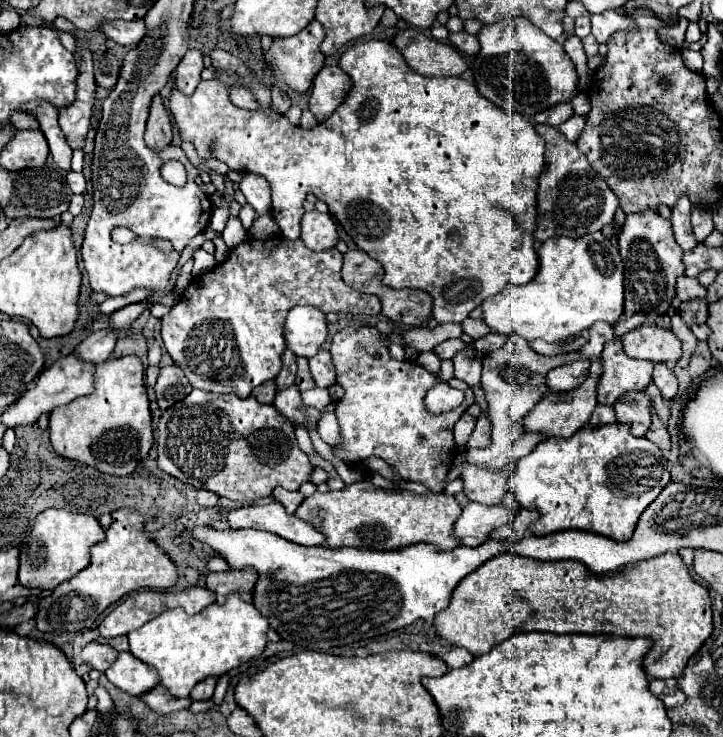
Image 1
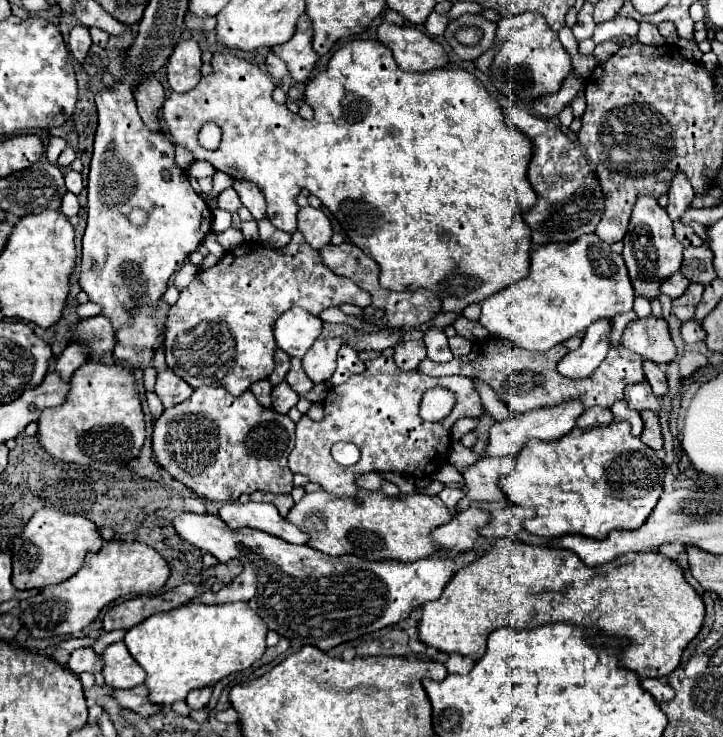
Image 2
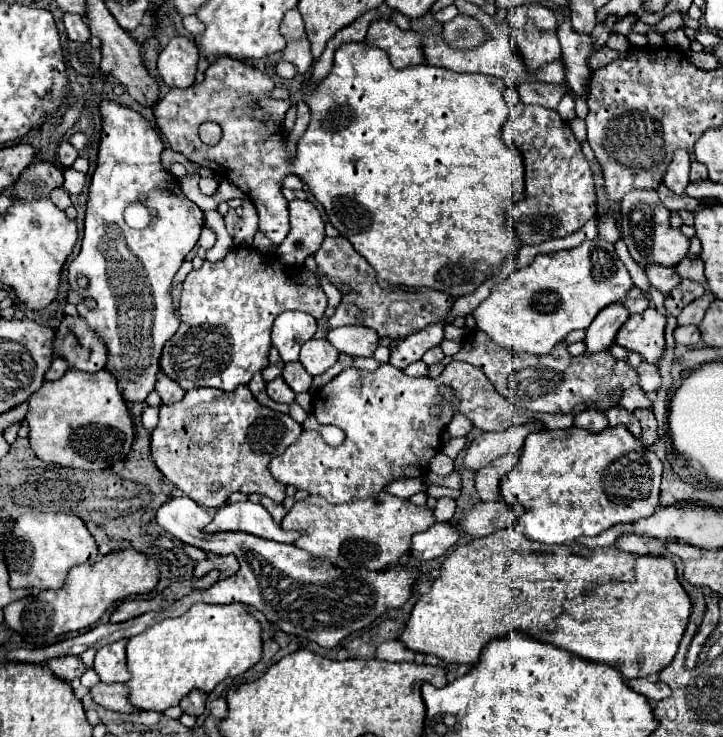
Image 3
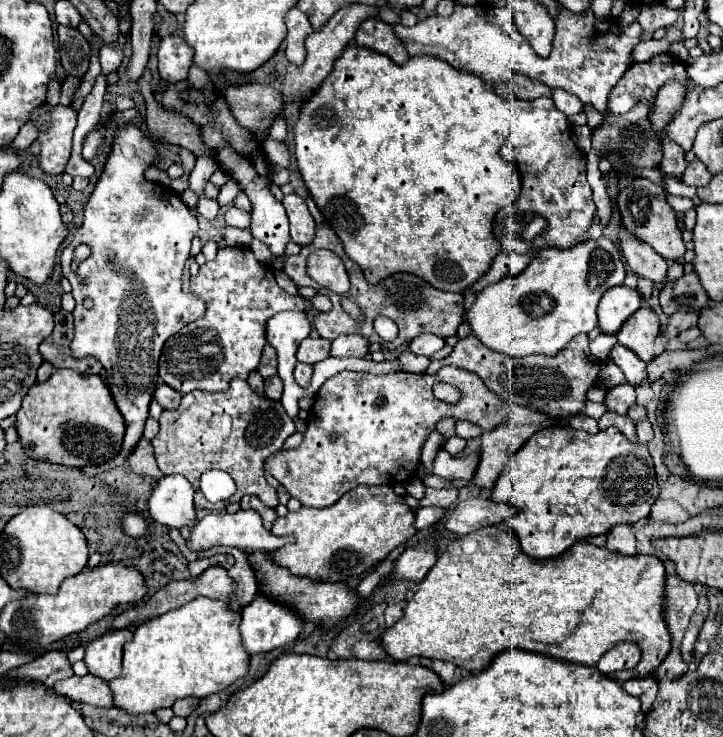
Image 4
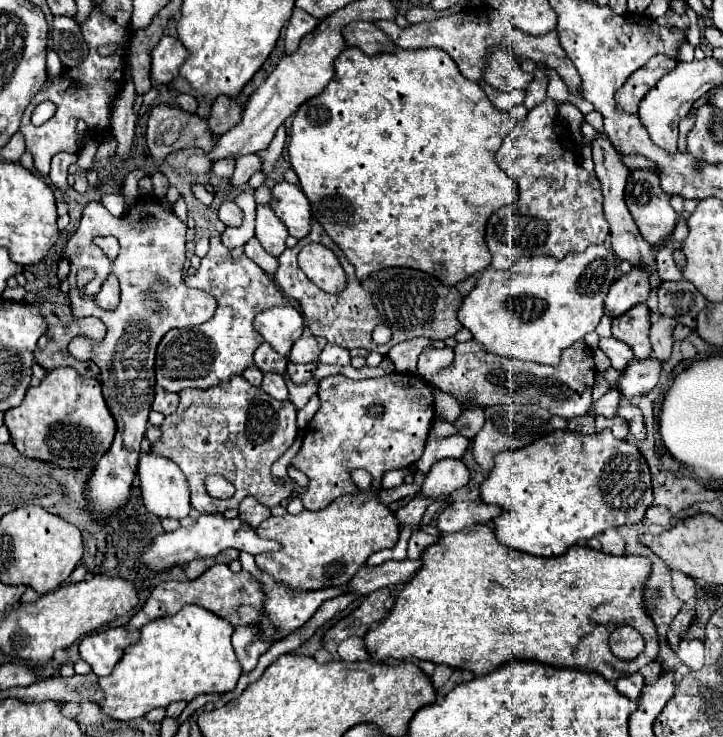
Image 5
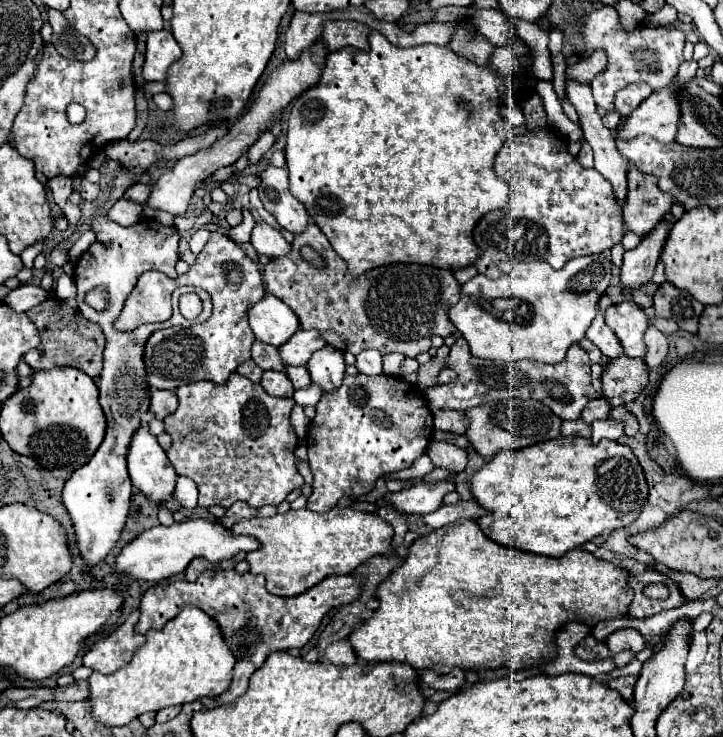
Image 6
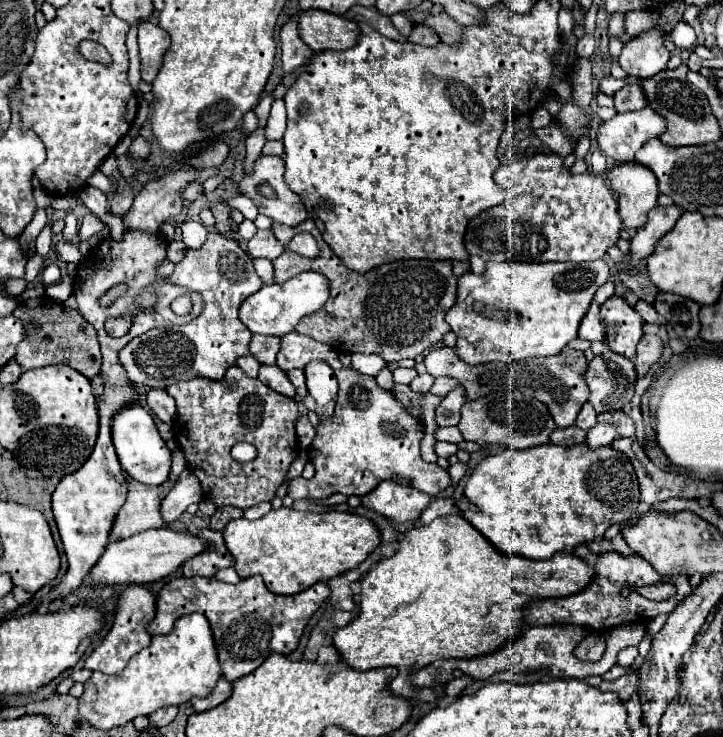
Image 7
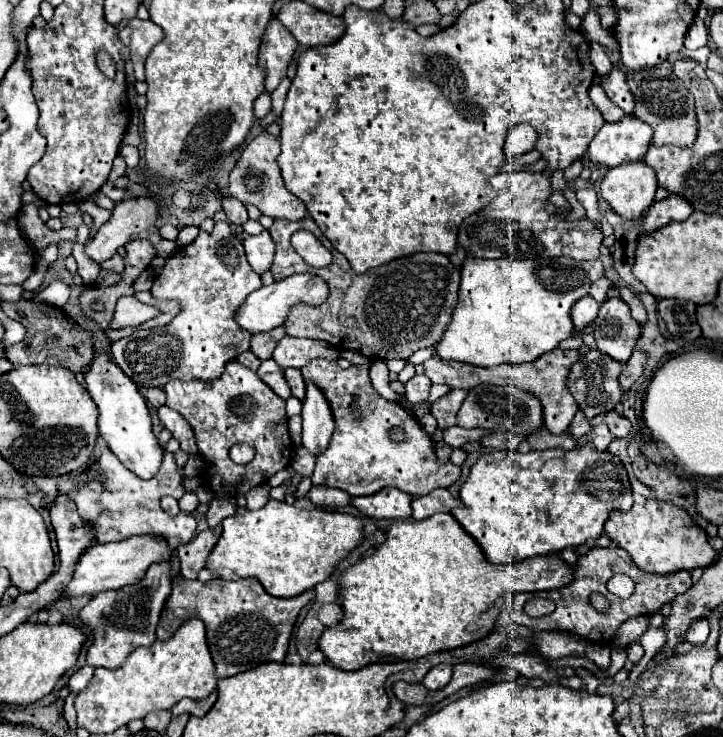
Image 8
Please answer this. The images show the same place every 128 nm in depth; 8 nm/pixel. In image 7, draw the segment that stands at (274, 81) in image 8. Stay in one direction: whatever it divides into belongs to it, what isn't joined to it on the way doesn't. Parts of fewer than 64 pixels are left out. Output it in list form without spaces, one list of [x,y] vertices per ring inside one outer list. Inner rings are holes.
[[[298,18],[288,20],[280,28],[280,50],[282,50],[282,72],[284,74],[294,72],[298,66],[310,60],[312,50],[306,48],[306,44],[300,40]],[[270,90],[270,92],[266,92],[266,98],[262,98],[260,100],[260,104],[256,106],[256,114],[258,114],[258,118],[260,118],[260,124],[258,126],[266,126],[266,120],[268,120],[268,112],[270,112],[270,106],[272,106],[272,98],[274,96],[274,90]]]

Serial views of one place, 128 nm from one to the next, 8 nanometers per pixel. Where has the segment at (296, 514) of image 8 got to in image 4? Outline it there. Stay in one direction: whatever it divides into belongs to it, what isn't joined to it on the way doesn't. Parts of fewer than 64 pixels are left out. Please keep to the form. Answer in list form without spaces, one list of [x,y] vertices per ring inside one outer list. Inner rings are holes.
[[[358,486],[328,508],[302,506],[298,512],[276,518],[270,532],[276,536],[294,536],[296,540],[272,552],[272,562],[284,566],[294,576],[314,582],[344,582],[350,576],[362,574],[372,562],[386,558],[394,548],[414,536],[416,528],[412,522],[414,512],[404,504],[402,496],[394,494],[392,486]]]

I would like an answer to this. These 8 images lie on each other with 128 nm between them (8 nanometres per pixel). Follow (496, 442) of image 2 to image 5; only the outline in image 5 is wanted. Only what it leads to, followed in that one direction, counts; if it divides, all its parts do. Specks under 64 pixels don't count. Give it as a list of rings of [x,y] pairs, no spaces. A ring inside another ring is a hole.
[[[452,458],[440,460],[430,468],[418,496],[432,498],[432,500],[446,498],[454,490],[462,488],[468,482],[468,478],[470,478],[468,468],[460,460],[452,460]]]

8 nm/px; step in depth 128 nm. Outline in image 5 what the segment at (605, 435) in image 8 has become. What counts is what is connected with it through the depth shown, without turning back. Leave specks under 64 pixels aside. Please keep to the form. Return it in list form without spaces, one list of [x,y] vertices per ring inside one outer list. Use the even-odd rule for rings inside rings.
[[[596,416],[596,432],[602,432],[606,428],[612,430],[612,434],[616,438],[620,438],[620,440],[624,440],[628,436],[628,424],[620,416],[614,416],[614,418],[600,418],[600,416]]]

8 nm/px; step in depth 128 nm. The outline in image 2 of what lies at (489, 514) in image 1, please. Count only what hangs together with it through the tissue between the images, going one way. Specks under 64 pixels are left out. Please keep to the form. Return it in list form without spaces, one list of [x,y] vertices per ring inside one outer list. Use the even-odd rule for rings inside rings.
[[[470,506],[468,510],[458,512],[448,524],[442,524],[430,532],[432,542],[446,552],[464,552],[472,550],[478,538],[476,530],[488,524],[488,512]]]

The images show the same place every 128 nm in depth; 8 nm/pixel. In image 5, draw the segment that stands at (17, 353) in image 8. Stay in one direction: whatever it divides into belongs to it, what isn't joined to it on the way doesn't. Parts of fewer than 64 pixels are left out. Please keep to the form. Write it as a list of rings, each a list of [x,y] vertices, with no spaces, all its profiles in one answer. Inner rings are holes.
[[[40,302],[38,304],[40,308],[40,316],[46,320],[48,324],[48,330],[46,334],[38,340],[38,346],[34,350],[34,360],[36,364],[40,364],[44,370],[52,370],[52,368],[60,368],[60,366],[72,366],[74,370],[78,370],[80,374],[88,376],[88,378],[96,378],[98,376],[98,366],[90,360],[86,362],[80,362],[76,358],[72,358],[72,354],[68,352],[68,344],[70,340],[74,340],[76,336],[86,336],[94,342],[100,342],[104,340],[104,334],[106,334],[106,326],[98,320],[98,318],[76,318],[72,314],[72,308],[68,304],[54,304],[54,302]]]

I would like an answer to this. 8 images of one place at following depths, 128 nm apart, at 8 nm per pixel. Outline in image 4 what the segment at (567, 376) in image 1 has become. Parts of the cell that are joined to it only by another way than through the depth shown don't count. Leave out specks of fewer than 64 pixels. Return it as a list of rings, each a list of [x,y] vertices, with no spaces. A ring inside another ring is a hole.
[[[616,286],[604,294],[598,306],[598,328],[604,334],[616,334],[630,314],[642,306],[642,296],[638,288]]]

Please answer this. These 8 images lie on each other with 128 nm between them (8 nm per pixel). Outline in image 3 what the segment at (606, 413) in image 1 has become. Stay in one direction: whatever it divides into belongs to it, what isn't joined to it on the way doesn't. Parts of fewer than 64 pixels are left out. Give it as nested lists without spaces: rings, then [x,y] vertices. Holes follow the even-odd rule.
[[[586,410],[586,412],[582,412],[582,414],[576,416],[574,426],[584,428],[584,430],[588,430],[588,432],[600,432],[600,430],[604,430],[604,428],[608,426],[608,420],[604,418],[602,412]]]

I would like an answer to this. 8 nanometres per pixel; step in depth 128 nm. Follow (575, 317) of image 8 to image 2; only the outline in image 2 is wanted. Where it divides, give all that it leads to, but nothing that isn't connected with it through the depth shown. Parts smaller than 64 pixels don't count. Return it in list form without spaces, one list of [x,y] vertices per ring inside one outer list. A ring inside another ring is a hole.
[[[644,360],[644,374],[646,374],[648,384],[652,386],[652,392],[656,396],[664,396],[666,388],[668,388],[666,386],[666,374],[664,374],[664,370],[658,364],[654,364],[650,360]]]

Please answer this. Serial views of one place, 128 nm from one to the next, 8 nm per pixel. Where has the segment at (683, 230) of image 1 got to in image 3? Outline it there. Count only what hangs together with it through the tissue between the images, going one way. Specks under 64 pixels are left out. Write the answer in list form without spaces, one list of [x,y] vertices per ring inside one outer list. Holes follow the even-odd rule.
[[[678,148],[674,152],[674,158],[672,162],[668,164],[668,170],[664,174],[664,184],[676,192],[676,194],[682,194],[686,184],[688,184],[688,170],[690,170],[690,158],[688,158],[688,152]]]

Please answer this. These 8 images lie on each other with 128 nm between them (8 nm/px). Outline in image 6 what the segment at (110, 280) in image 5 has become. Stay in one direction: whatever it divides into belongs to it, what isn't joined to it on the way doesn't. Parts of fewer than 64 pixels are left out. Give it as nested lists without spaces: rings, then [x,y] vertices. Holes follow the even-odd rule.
[[[95,288],[87,293],[86,303],[96,310],[104,310],[108,306],[107,294],[102,288]]]

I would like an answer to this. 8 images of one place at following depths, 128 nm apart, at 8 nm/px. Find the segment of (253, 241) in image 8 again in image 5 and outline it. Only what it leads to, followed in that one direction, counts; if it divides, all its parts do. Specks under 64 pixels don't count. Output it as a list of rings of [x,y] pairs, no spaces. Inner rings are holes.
[[[268,204],[266,206],[258,206],[258,212],[256,212],[256,238],[276,258],[286,250],[288,230],[274,216],[274,212],[270,210]]]

